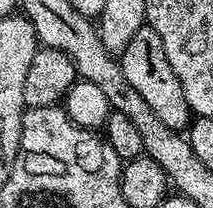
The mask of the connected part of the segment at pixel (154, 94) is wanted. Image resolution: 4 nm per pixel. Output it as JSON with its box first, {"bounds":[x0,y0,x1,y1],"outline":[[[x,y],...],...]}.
{"bounds":[120,26,192,130],"outline":[[[144,26],[132,34],[132,42],[120,53],[120,63],[124,70],[124,78],[132,82],[132,86],[148,102],[148,107],[156,113],[156,118],[164,122],[164,126],[172,126],[179,130],[189,129],[192,113],[188,106],[188,98],[184,98],[184,86],[180,86],[180,78],[176,78],[176,70],[168,63],[168,54],[164,54],[164,42],[160,42],[160,34],[149,26]]]}

